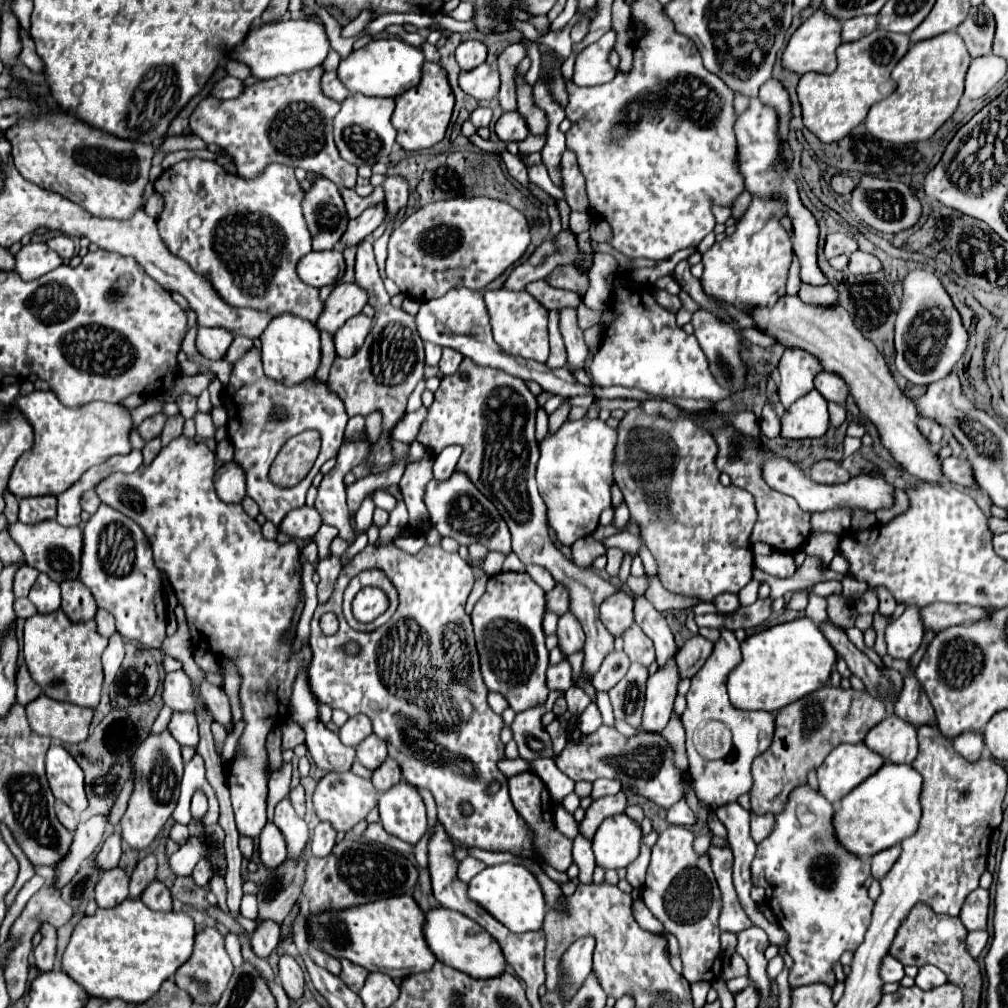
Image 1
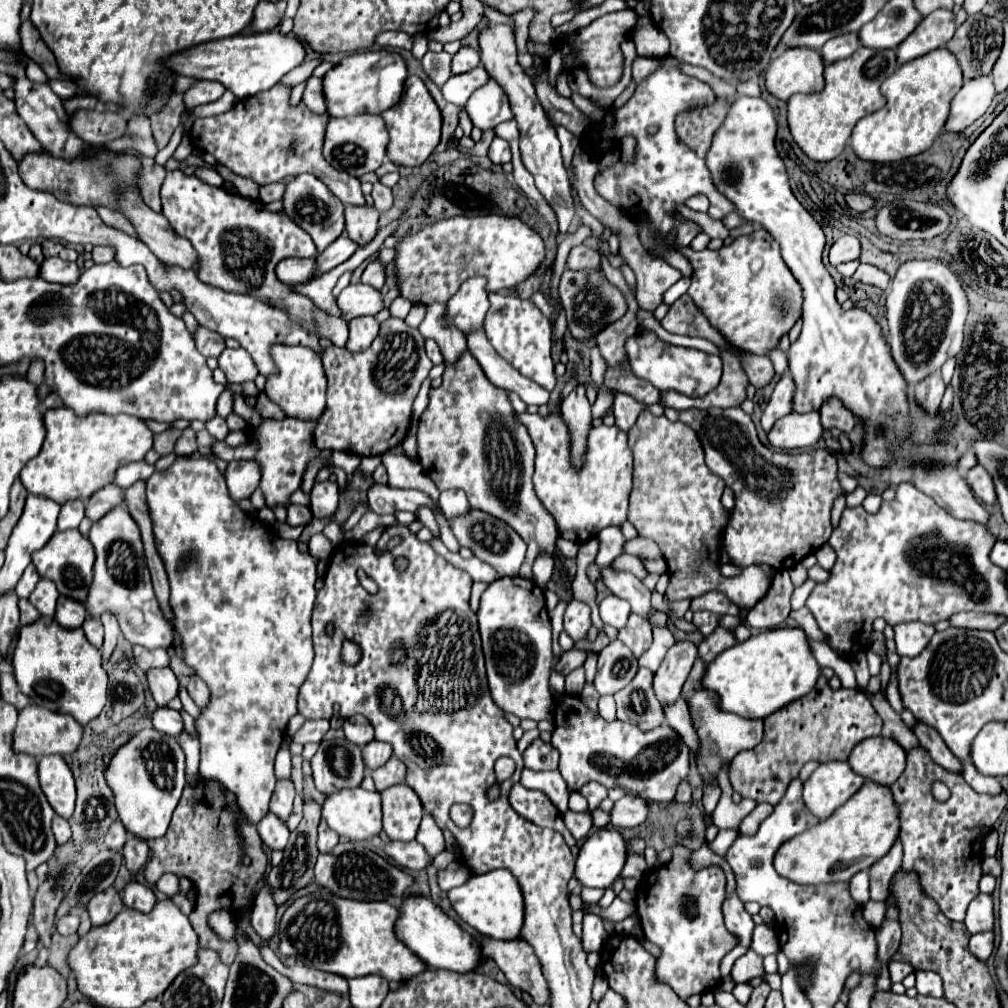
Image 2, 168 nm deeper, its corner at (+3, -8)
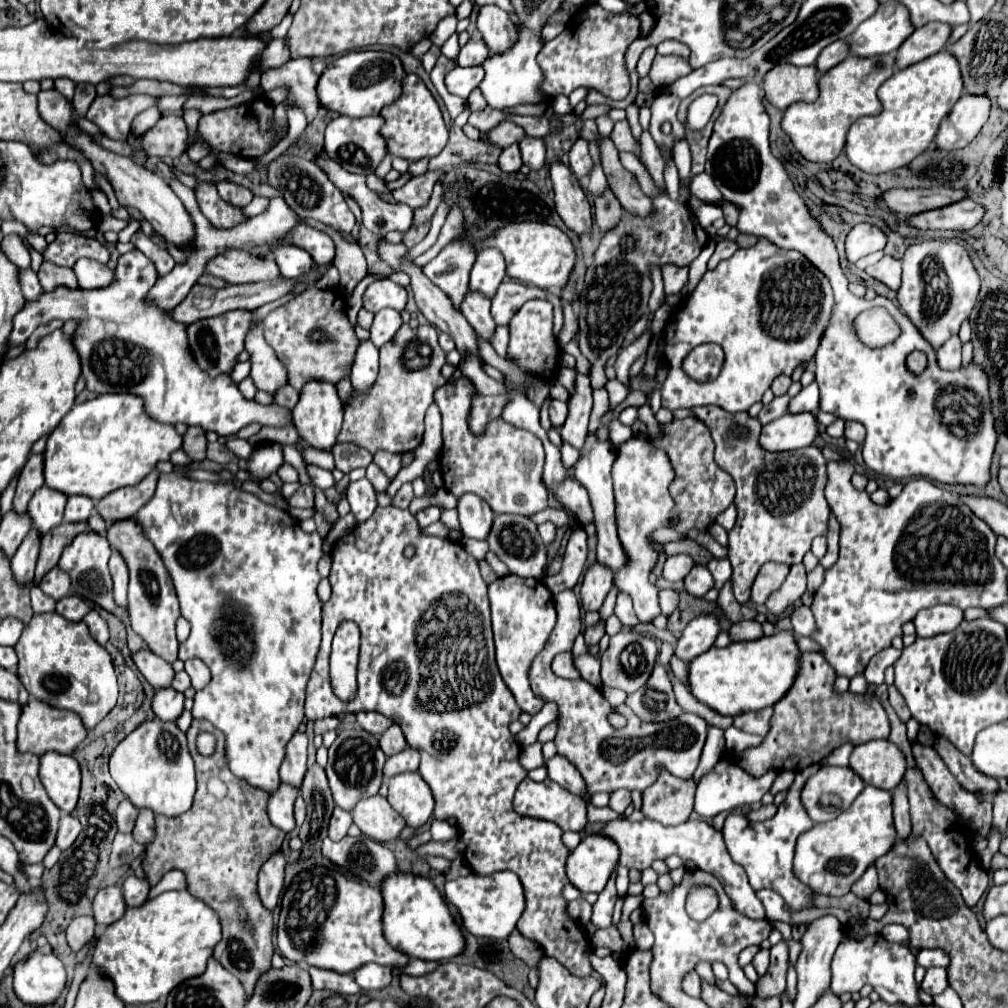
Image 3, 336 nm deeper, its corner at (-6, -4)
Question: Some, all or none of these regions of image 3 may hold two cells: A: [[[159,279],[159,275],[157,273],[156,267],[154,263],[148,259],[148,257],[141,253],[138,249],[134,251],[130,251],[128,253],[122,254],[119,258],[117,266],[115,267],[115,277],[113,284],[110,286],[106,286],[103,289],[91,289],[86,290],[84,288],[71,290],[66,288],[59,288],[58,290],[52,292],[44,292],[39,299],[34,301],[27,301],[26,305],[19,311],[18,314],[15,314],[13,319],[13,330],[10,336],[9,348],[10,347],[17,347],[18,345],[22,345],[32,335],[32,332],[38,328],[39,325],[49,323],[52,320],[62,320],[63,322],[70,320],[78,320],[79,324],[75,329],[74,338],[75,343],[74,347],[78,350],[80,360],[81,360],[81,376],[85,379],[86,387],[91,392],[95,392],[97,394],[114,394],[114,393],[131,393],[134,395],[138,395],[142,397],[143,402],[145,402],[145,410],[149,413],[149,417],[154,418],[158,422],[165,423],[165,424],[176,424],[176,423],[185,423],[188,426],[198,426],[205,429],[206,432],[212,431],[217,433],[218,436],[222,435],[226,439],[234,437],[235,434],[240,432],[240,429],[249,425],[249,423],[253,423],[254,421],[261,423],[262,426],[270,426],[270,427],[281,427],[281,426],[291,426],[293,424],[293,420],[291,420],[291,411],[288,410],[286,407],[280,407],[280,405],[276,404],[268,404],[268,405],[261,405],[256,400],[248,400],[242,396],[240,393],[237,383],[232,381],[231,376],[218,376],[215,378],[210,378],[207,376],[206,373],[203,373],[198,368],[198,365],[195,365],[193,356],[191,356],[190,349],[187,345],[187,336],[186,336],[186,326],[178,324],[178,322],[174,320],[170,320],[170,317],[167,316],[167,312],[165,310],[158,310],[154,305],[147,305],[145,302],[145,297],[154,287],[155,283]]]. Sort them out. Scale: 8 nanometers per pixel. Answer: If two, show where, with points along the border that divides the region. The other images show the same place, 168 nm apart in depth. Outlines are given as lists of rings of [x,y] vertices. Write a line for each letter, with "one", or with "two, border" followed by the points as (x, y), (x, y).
A: one

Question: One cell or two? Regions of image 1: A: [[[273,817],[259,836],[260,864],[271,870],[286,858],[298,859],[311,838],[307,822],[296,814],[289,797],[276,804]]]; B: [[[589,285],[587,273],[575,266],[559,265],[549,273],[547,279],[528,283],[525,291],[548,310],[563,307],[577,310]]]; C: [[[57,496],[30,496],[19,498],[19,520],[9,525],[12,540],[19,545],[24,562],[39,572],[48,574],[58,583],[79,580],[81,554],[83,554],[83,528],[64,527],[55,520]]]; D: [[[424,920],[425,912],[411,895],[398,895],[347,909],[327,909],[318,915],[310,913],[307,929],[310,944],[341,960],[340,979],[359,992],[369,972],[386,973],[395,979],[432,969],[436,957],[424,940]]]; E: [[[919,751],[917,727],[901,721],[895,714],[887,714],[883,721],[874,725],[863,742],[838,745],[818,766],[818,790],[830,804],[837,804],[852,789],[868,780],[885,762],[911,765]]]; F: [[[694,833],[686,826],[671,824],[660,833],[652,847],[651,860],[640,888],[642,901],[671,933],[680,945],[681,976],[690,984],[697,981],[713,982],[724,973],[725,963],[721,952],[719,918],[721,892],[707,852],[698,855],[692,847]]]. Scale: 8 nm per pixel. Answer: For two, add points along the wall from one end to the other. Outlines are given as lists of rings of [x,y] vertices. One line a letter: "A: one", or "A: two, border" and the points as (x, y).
A: two, border (273, 819), (276, 827), (284, 837), (287, 857)
B: two, border (547, 279), (553, 286), (571, 290), (581, 297)
C: two, border (18, 520), (26, 523), (49, 519), (54, 520)
D: two, border (341, 960), (347, 959), (359, 964), (368, 972)
E: two, border (863, 741), (874, 751), (885, 761)
F: one

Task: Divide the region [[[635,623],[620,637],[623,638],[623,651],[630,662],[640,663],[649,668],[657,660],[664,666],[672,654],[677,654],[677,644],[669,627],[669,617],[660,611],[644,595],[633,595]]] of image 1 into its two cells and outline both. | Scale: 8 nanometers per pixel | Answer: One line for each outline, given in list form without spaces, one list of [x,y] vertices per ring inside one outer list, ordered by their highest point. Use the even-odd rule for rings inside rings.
[[[633,595],[635,623],[653,641],[655,660],[659,667],[664,666],[672,654],[677,654],[677,644],[669,627],[669,617],[664,617],[660,611],[644,595]]]
[[[633,623],[620,637],[624,642],[623,651],[628,654],[630,662],[640,663],[649,668],[655,660],[655,648],[644,630],[637,623]]]

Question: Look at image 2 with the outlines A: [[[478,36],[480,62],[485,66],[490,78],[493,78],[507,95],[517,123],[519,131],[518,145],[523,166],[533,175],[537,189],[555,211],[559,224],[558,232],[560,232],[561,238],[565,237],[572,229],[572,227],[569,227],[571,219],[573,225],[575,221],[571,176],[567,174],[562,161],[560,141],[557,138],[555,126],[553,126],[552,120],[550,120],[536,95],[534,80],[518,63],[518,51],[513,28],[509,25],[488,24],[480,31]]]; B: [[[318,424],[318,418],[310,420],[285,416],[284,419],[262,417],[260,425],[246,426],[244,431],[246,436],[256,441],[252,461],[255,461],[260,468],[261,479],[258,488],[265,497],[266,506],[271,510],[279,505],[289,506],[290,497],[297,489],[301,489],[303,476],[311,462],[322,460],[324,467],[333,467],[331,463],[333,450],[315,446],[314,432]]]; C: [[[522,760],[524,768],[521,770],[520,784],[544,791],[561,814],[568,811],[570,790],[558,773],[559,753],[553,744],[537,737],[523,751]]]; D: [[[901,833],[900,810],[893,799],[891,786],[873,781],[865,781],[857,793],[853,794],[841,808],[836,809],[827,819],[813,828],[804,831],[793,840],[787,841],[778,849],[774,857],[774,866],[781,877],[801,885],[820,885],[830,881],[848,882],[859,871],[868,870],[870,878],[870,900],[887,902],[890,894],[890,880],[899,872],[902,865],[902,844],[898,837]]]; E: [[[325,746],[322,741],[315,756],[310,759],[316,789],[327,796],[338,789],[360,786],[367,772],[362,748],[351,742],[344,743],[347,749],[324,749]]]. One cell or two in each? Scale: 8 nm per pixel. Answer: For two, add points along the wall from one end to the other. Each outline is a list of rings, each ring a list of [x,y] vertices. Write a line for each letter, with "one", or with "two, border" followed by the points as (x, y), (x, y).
A: one
B: one
C: two, border (524, 767), (535, 770), (557, 770)
D: two, border (898, 840), (883, 856), (868, 870)
E: one

